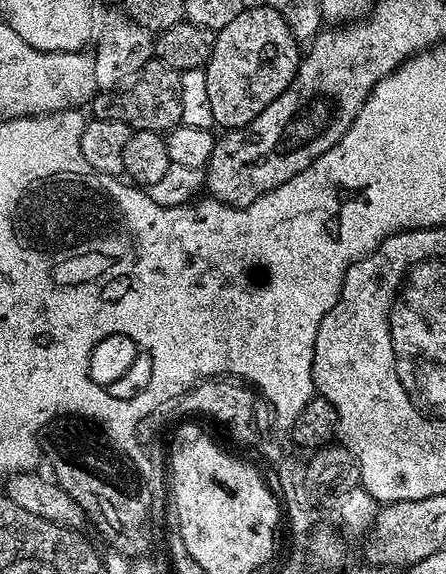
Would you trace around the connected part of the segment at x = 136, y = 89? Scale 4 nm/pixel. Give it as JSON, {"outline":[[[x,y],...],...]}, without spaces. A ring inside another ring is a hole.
{"outline":[[[161,64],[147,65],[121,88],[99,89],[88,103],[88,109],[91,110],[89,113],[100,120],[116,120],[119,124],[128,124],[132,132],[136,130],[169,132],[182,121],[179,81],[179,71]]]}

